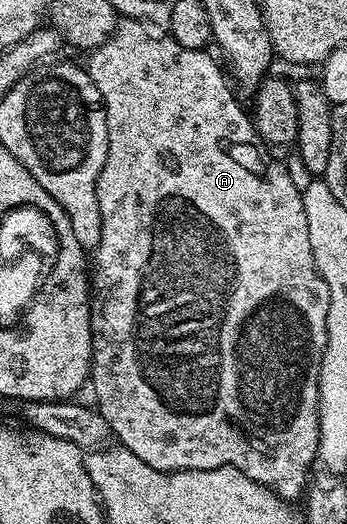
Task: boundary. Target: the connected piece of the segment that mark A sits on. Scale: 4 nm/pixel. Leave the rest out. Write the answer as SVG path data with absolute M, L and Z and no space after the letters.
M123 17L115 26L115 32L100 47L94 48L85 62L85 70L88 77L97 85L97 89L103 98L103 112L107 118L107 156L105 165L97 177L97 205L101 209L101 241L93 252L93 294L91 297L91 374L90 386L95 386L94 406L105 417L107 428L111 430L116 440L120 439L122 446L131 451L141 461L158 471L204 471L214 467L236 467L245 473L253 481L263 484L275 494L288 501L304 494L309 482L309 472L312 470L311 462L316 462L319 453L319 374L321 373L321 361L327 344L327 318L329 317L329 285L321 277L317 265L313 261L313 249L309 249L309 221L305 221L305 205L303 204L303 192L300 184L291 180L291 175L279 163L271 163L271 155L268 144L259 136L259 130L255 127L255 120L241 104L235 100L232 84L225 74L224 68L219 68L219 63L213 56L207 55L206 50L185 49L177 40L170 37L158 39L147 32L143 23L138 23L138 18Z

